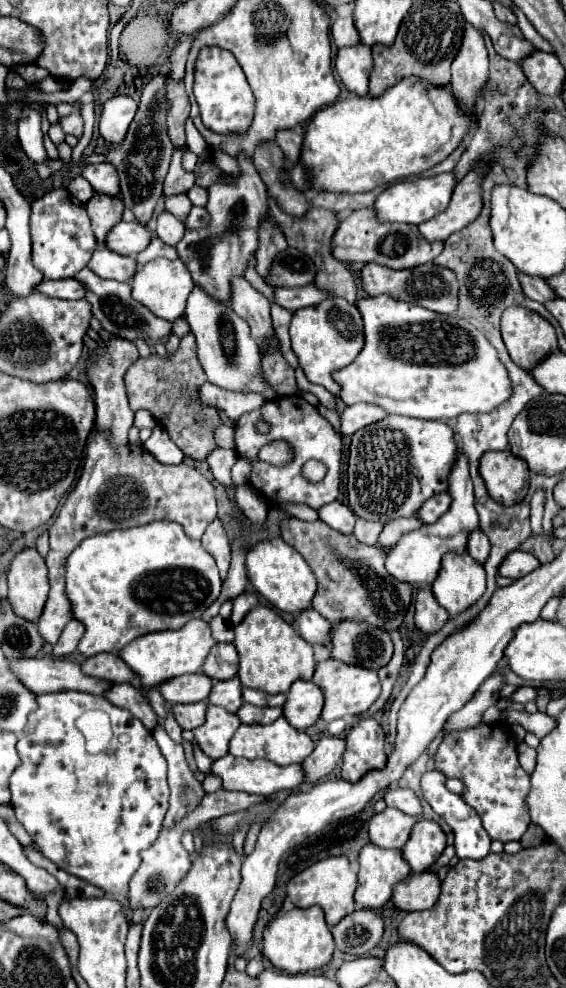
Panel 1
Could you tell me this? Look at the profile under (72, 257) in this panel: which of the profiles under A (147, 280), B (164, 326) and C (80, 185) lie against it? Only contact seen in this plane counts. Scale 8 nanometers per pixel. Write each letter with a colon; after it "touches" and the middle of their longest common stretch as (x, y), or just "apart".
A: apart
B: touches (80, 270)
C: touches (75, 197)

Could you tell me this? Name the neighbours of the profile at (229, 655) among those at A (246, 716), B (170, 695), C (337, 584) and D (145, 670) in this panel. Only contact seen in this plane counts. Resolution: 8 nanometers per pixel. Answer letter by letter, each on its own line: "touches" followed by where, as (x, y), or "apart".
A: apart
B: touches (207, 675)
C: apart
D: touches (207, 656)

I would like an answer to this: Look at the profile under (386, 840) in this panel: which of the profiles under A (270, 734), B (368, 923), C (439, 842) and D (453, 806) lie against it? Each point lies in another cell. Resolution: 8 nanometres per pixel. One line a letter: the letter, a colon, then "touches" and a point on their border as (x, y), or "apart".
A: apart
B: apart
C: touches (409, 834)
D: apart

